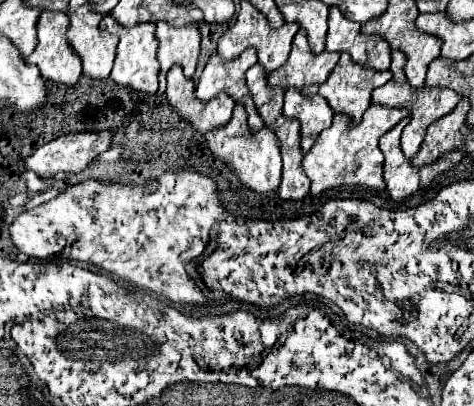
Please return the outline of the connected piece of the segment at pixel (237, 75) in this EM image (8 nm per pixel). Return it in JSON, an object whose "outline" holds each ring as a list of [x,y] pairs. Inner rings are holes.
{"outline":[[[246,49],[240,57],[226,61],[226,63],[222,63],[220,57],[214,53],[194,91],[200,101],[212,101],[212,97],[216,97],[216,93],[228,93],[234,99],[234,103],[242,103],[248,113],[248,127],[252,133],[256,133],[256,131],[260,131],[260,127],[264,127],[264,121],[258,115],[252,97],[248,95],[248,87],[246,87],[246,79],[244,79],[244,73],[256,63],[258,63],[256,49]]]}

